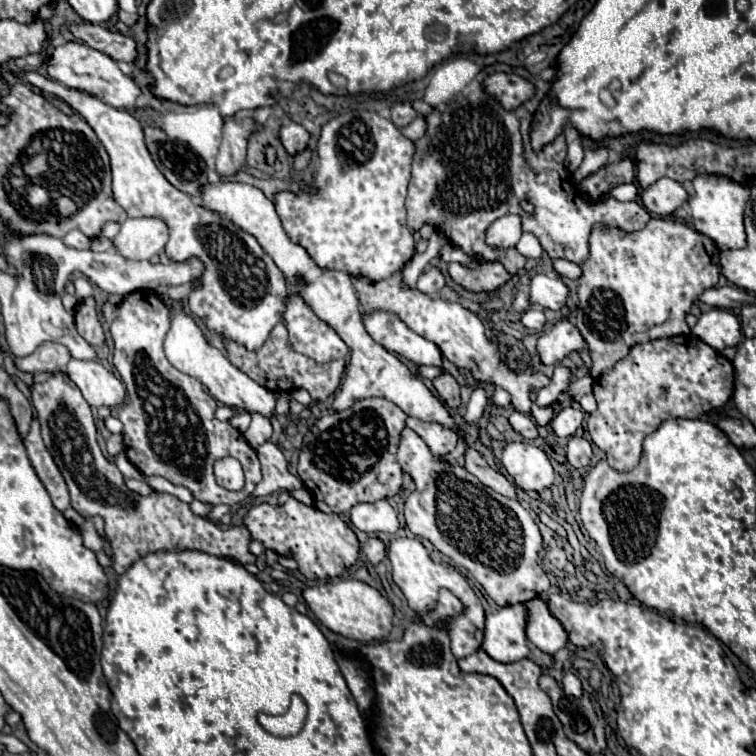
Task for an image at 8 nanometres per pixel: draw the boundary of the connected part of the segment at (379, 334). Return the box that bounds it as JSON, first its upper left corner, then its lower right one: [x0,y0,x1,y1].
[364,311,442,365]

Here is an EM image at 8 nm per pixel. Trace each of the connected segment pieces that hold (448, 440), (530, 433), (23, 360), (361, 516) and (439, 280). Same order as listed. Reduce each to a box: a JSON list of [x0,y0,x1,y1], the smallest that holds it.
[[406,419,458,455],[508,411,538,439],[14,343,70,371],[350,499,400,533],[416,267,444,295]]

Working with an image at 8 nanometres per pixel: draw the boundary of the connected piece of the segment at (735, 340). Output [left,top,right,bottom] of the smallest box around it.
[692,309,742,351]

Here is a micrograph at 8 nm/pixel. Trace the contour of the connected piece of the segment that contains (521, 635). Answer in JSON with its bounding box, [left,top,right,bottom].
[482,603,528,663]

